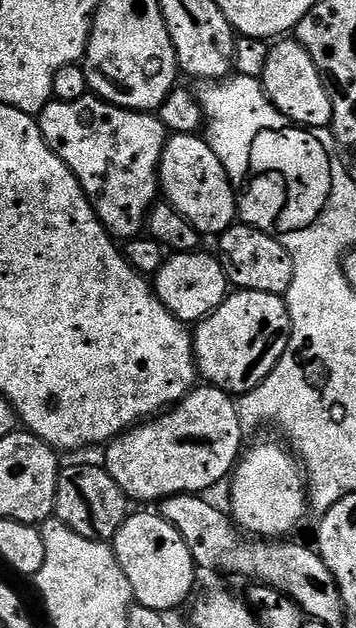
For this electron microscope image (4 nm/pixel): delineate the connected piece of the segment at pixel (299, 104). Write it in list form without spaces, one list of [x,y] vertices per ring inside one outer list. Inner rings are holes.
[[[279,40],[271,46],[269,60],[265,63],[265,72],[261,81],[267,99],[290,122],[295,123],[296,126],[308,128],[330,127],[333,104],[329,100],[321,76],[317,72],[317,64],[313,64],[309,52],[305,52],[305,48],[297,40]]]

